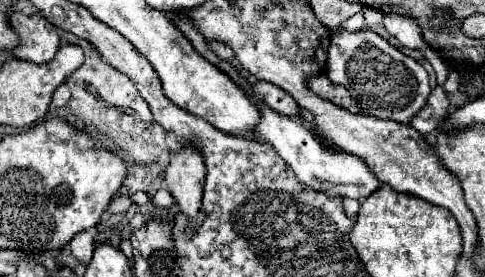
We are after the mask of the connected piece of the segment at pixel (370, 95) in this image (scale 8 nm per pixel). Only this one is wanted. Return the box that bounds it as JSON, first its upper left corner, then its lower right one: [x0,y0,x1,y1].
[325,31,429,123]

